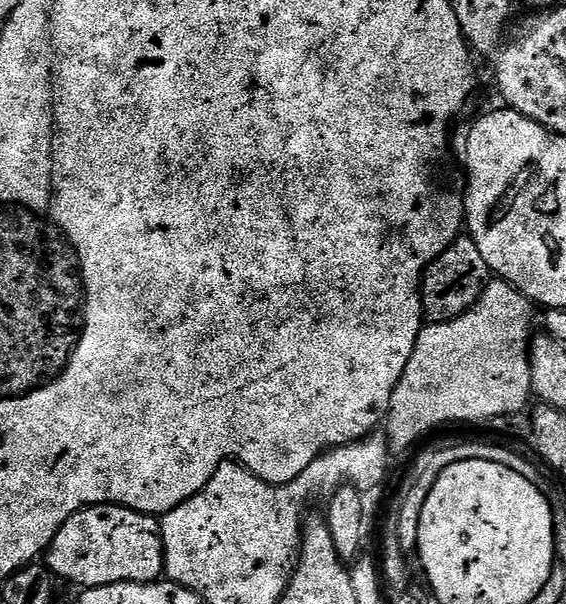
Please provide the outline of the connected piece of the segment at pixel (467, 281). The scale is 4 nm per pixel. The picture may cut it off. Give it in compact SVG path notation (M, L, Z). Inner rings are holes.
M471 236L457 238L424 272L424 280L420 283L420 299L424 305L425 319L429 323L449 322L462 316L482 296L492 277L492 269L486 264L482 252L478 252L478 244L474 244Z

